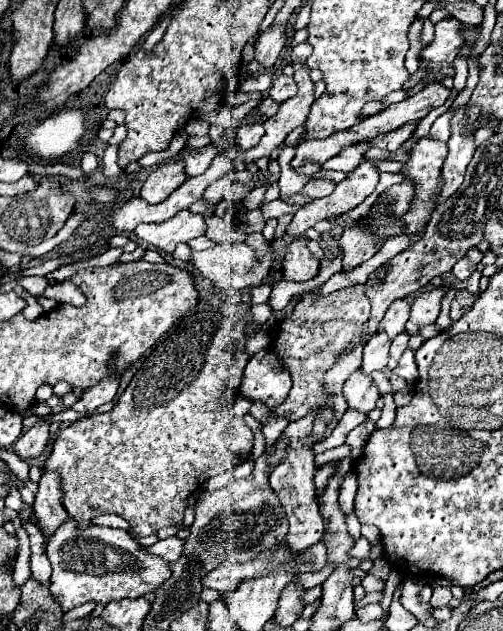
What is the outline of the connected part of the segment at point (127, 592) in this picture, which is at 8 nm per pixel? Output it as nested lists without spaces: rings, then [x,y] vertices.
[[[66,521],[48,539],[46,555],[50,563],[54,563],[50,593],[64,611],[70,611],[88,601],[106,605],[120,599],[138,599],[146,593],[156,591],[172,575],[170,563],[148,553],[126,531],[110,527],[94,525],[88,529],[74,529],[72,521]]]

